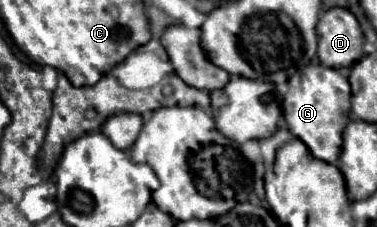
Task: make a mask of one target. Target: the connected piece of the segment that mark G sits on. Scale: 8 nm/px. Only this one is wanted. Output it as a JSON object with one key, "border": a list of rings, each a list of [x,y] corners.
{"border":[[[310,63],[289,78],[288,95],[282,101],[288,131],[302,139],[316,159],[336,163],[342,149],[342,131],[350,115],[350,83],[339,70]]]}

